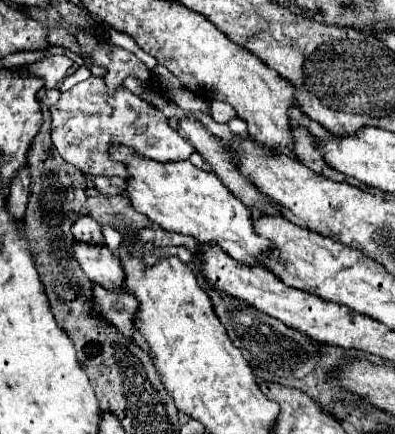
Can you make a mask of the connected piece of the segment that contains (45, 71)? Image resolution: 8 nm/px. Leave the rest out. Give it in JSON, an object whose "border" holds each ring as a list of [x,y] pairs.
{"border":[[[46,56],[40,62],[34,62],[26,68],[32,76],[42,78],[46,82],[46,88],[56,88],[56,84],[66,76],[72,64],[74,62],[68,56]]]}

